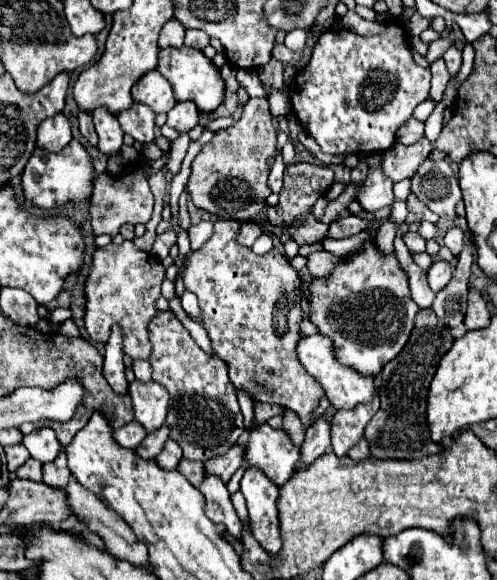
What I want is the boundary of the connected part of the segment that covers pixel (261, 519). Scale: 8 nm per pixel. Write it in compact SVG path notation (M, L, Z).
M247 469L241 479L241 493L247 501L253 537L257 537L259 545L271 557L277 557L283 545L277 515L277 485L271 483L259 469Z

